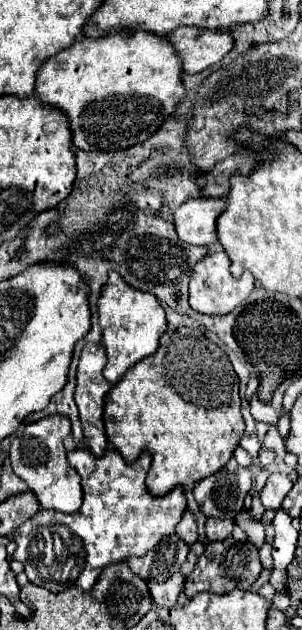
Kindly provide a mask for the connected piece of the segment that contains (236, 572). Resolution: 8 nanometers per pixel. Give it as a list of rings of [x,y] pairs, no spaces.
[[[228,536],[222,542],[208,542],[206,550],[196,562],[194,572],[186,578],[184,592],[188,598],[192,598],[198,592],[212,592],[212,594],[226,594],[234,588],[248,590],[260,576],[262,564],[258,558],[258,548],[252,542],[236,542],[232,536]]]

